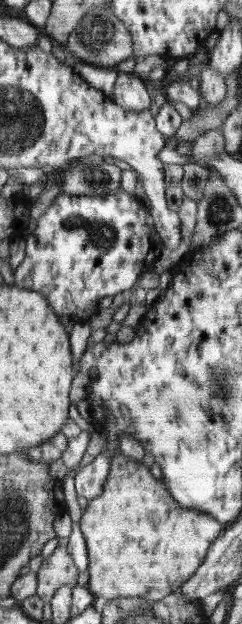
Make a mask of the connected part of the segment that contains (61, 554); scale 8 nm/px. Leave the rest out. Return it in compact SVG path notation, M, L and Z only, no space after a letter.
M59 545L54 552L44 558L36 576L38 577L36 594L49 602L55 592L64 585L74 587L80 571L74 564L65 545Z

